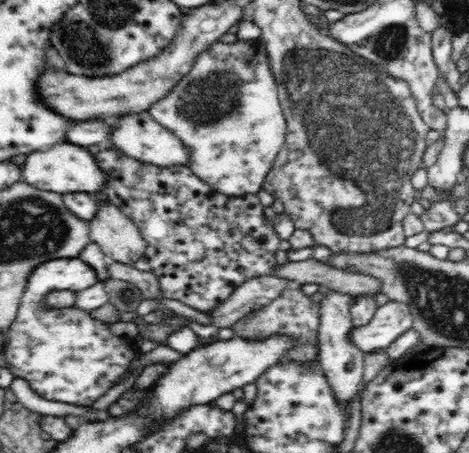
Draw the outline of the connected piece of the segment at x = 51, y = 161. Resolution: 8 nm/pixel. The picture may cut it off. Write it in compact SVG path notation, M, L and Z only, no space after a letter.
M58 143L48 148L46 152L32 152L24 168L20 168L20 172L22 172L20 179L24 178L33 187L57 194L74 192L94 194L94 192L104 191L104 186L108 182L108 175L98 167L94 155L87 148L75 144Z

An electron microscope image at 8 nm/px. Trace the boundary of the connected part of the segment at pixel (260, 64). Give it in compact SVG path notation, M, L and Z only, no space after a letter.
M257 39L235 43L215 42L196 56L192 71L163 99L152 104L148 113L162 127L174 132L190 151L192 172L213 189L228 197L241 198L262 190L264 178L288 138L288 122L283 115L276 78L270 71L270 58Z

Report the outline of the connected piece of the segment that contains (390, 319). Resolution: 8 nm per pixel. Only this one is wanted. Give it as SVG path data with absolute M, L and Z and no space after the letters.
M398 301L376 308L372 320L350 330L351 342L364 354L376 349L385 350L396 337L413 328L413 316L407 304Z

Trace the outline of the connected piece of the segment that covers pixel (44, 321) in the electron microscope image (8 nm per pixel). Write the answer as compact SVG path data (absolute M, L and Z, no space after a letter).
M79 256L72 258L52 258L48 262L36 264L28 276L28 284L24 288L24 296L20 298L20 306L16 318L6 329L9 342L2 355L8 361L9 369L15 377L27 380L40 396L46 400L65 402L78 406L90 407L100 396L104 396L109 388L112 388L126 368L130 366L137 352L132 350L134 342L126 336L114 334L109 325L98 319L90 317L87 310L80 310L77 306L71 308L45 308L43 302L45 296L54 291L73 290L80 292L86 290L98 282L98 275L94 267L86 264Z

